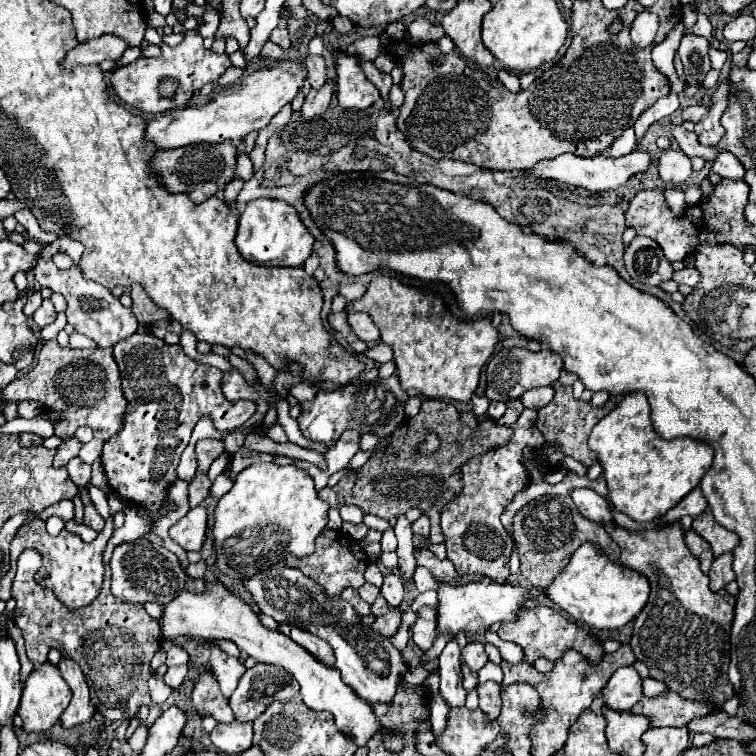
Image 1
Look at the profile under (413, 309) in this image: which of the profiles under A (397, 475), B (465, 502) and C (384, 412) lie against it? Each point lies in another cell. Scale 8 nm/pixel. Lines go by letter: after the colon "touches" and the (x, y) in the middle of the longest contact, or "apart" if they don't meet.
A: touches (437, 398)
B: apart
C: touches (400, 383)

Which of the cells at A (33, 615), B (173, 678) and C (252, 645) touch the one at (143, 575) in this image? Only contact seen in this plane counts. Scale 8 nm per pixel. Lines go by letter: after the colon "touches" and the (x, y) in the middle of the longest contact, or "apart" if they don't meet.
A: touches (111, 574)
B: apart
C: touches (174, 598)

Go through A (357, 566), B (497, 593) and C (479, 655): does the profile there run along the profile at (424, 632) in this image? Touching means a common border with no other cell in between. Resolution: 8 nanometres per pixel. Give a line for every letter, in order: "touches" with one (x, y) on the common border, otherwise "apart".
A: apart
B: touches (436, 621)
C: apart

